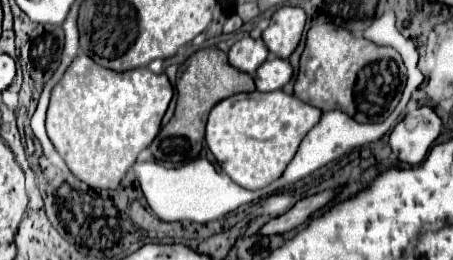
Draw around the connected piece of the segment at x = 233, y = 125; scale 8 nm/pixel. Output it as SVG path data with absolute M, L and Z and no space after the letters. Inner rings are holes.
M282 90L234 94L218 102L206 124L206 144L220 168L242 188L260 190L282 176L302 138L318 124L322 110Z

